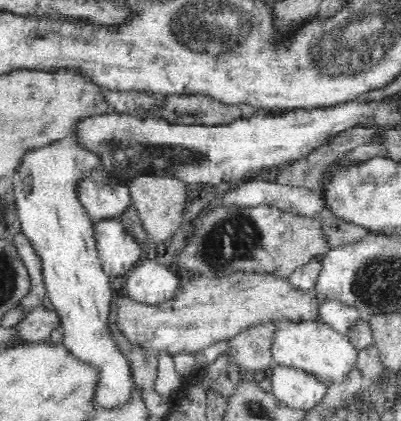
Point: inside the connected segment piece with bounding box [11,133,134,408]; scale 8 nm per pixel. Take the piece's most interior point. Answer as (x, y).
(51, 215)

